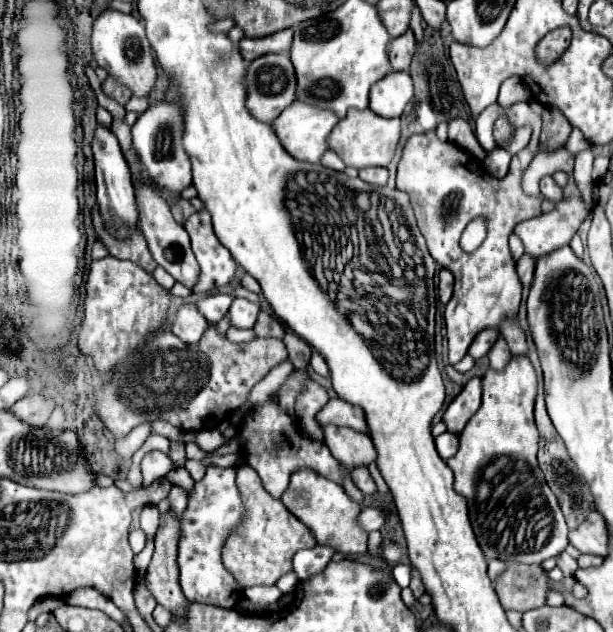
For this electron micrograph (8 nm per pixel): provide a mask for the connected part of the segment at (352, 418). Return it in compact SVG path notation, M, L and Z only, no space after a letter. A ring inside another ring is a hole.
M330 399L326 403L326 407L318 413L318 423L320 425L328 425L328 423L348 425L356 431L368 433L368 423L366 423L364 411L356 405L350 405L346 401L342 401L342 399Z

